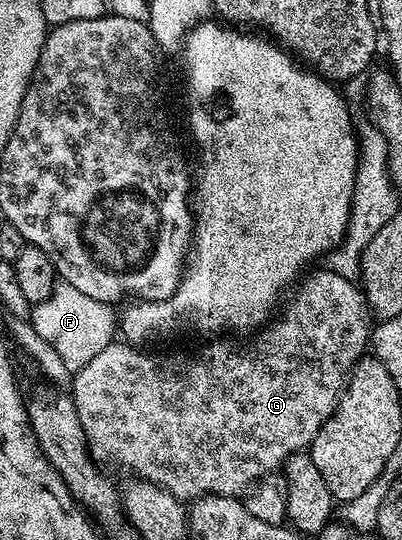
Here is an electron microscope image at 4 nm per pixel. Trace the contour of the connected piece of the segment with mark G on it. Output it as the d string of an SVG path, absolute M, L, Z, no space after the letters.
M329 270L313 272L311 271L293 289L292 295L285 301L285 304L287 303L286 309L284 309L284 304L281 311L255 335L259 336L247 348L233 348L230 344L210 344L199 356L185 356L184 353L178 352L174 357L170 357L153 356L150 352L142 352L146 350L133 344L113 342L92 358L83 369L73 373L72 399L80 426L84 430L84 438L90 451L90 457L94 459L94 463L99 466L115 464L116 467L131 472L131 477L146 480L149 484L155 484L168 490L178 500L193 502L199 496L206 495L241 497L243 494L249 493L258 481L273 477L274 471L277 468L279 471L285 465L288 457L309 449L320 426L324 426L324 422L337 408L339 397L350 379L351 372L354 371L355 364L363 359L365 352L362 351L365 348L367 351L372 340L372 324L371 321L366 321L368 305L363 289L355 281L344 278L335 272Z

